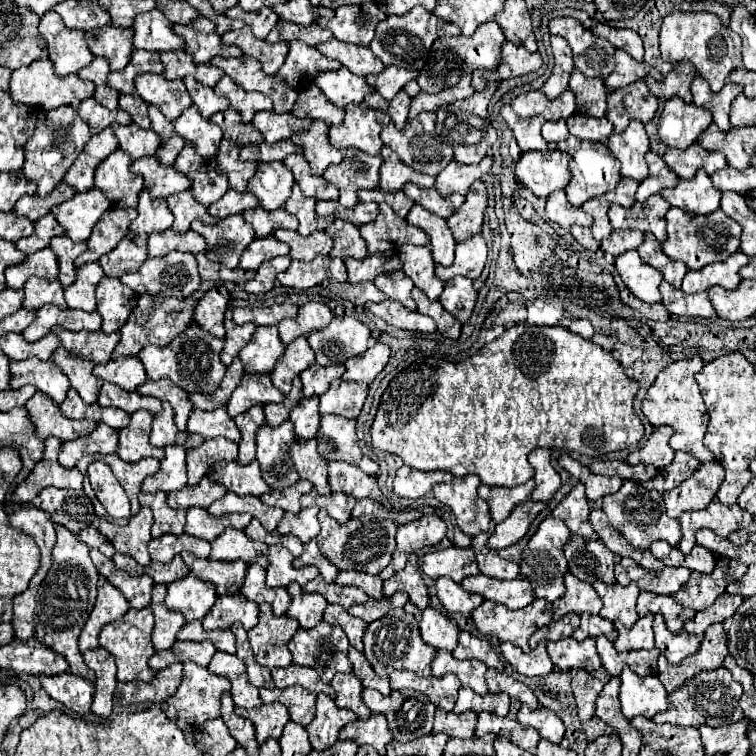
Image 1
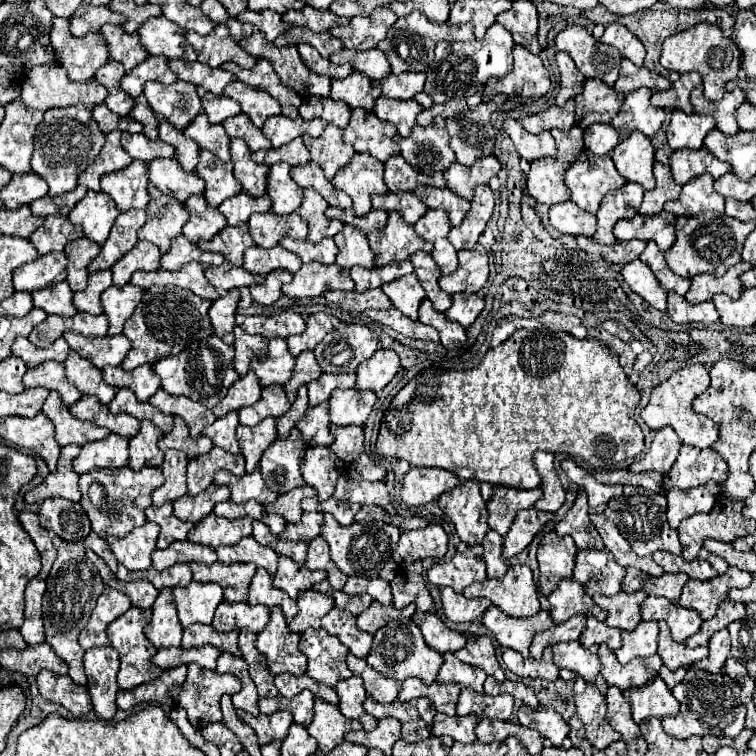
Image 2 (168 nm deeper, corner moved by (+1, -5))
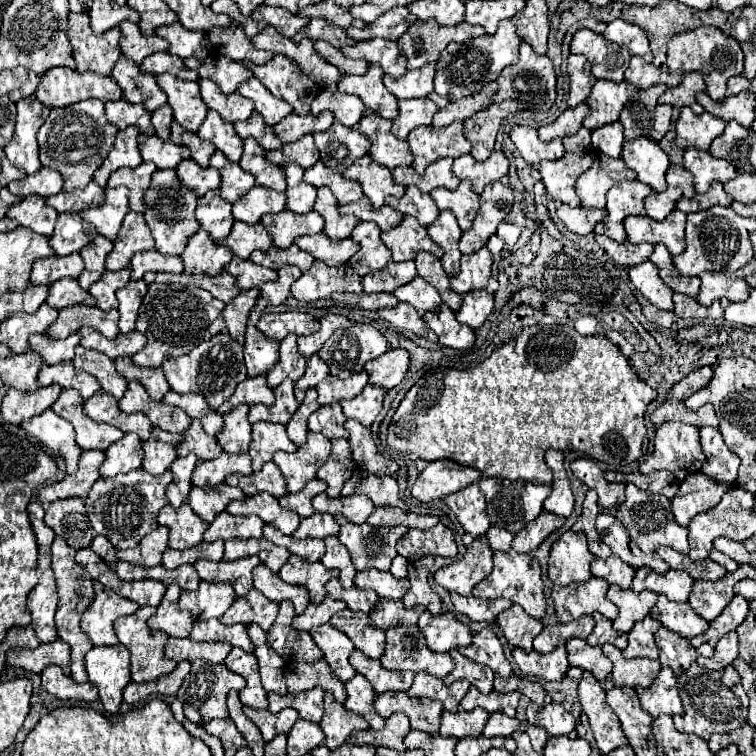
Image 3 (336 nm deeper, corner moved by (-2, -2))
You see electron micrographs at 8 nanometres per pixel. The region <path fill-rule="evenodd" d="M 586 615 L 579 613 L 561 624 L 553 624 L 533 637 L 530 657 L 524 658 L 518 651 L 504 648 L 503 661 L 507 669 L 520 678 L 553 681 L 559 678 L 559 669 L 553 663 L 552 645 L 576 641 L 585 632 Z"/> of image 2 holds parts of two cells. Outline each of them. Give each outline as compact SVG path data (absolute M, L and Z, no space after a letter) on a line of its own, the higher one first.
M579 613L561 624L553 624L542 633L533 637L530 646L530 657L542 659L545 648L552 648L557 643L576 641L585 632L586 615Z
M504 648L503 661L507 669L520 678L553 681L559 678L559 669L553 663L552 648L545 648L542 659L524 658L518 651Z

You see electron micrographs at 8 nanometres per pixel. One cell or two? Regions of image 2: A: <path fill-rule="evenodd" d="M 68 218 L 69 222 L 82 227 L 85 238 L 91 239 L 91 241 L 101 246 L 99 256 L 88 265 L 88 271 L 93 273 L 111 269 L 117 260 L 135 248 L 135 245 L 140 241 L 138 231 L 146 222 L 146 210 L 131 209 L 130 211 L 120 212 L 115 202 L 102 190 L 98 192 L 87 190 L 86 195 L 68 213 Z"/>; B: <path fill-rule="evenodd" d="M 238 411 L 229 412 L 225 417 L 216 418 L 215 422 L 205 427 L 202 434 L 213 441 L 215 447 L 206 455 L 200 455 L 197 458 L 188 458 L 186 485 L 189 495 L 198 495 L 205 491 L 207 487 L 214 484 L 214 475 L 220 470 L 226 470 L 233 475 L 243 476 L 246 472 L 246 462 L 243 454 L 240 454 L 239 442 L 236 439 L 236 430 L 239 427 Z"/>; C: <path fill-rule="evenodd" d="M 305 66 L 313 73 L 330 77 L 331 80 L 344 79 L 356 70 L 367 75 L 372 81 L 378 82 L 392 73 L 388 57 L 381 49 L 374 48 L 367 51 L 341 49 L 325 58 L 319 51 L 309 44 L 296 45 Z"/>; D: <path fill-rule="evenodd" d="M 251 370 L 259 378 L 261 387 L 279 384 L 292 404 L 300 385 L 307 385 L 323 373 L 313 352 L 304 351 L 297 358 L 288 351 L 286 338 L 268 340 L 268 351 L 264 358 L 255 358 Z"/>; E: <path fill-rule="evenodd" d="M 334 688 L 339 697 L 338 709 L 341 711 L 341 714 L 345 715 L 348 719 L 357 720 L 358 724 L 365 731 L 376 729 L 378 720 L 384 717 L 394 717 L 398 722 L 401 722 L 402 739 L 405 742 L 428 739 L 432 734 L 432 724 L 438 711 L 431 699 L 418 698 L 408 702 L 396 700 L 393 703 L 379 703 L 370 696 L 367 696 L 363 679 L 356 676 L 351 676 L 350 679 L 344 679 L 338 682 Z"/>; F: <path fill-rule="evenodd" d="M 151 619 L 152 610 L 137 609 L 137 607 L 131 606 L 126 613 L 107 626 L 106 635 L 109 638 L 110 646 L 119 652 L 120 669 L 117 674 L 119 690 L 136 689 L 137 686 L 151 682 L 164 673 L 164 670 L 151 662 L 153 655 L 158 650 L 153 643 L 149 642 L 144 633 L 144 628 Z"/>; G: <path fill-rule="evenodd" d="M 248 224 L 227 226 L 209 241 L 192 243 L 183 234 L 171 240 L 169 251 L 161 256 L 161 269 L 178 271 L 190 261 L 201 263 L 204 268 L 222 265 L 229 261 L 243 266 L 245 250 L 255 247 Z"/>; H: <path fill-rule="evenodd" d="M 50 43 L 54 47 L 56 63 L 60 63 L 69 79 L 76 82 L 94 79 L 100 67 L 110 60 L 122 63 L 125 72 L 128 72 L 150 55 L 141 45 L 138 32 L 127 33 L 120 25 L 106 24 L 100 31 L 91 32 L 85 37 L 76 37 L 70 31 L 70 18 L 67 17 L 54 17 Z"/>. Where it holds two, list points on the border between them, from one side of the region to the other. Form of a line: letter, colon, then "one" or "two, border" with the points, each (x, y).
A: two, border (120, 212), (110, 229), (101, 246)
B: two, border (215, 446), (220, 446), (230, 452), (239, 454)
C: two, border (328, 59), (335, 64), (347, 62), (353, 70)
D: two, border (296, 358), (292, 374), (283, 385)
E: two, border (368, 696), (362, 702), (363, 707), (377, 720)
F: one
G: two, border (198, 244), (201, 249), (219, 252), (226, 259)
H: two, border (100, 31), (108, 48), (109, 60)

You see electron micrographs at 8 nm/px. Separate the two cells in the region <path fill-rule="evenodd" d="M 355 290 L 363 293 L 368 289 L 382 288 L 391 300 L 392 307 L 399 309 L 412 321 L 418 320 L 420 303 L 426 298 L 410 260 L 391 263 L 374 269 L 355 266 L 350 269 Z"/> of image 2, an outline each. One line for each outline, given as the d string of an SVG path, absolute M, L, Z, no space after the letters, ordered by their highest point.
M410 260L391 263L374 269L364 269L355 266L350 269L350 275L355 282L355 290L363 293L368 289L382 288L387 283L400 279L404 275L414 272L413 263Z
M413 272L410 275L404 275L392 283L383 285L382 290L391 300L392 307L399 309L412 321L418 320L420 303L424 301L426 294L419 284L417 274Z

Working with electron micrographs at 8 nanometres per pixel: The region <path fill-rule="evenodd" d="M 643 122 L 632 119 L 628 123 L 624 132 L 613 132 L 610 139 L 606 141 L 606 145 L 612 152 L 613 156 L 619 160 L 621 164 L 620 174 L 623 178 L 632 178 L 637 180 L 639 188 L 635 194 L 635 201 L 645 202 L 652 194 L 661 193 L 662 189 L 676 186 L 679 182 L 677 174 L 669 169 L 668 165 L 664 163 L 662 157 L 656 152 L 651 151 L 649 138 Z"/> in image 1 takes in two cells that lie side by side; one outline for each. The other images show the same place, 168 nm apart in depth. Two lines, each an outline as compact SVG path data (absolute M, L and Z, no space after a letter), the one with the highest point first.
M632 119L624 132L613 132L606 145L621 164L623 178L632 178L638 183L646 179L649 169L645 154L650 149L649 138L643 122Z
M648 151L645 159L649 169L646 179L639 183L635 201L645 202L652 194L661 193L662 189L676 186L679 182L677 174L669 169L662 157L654 151Z

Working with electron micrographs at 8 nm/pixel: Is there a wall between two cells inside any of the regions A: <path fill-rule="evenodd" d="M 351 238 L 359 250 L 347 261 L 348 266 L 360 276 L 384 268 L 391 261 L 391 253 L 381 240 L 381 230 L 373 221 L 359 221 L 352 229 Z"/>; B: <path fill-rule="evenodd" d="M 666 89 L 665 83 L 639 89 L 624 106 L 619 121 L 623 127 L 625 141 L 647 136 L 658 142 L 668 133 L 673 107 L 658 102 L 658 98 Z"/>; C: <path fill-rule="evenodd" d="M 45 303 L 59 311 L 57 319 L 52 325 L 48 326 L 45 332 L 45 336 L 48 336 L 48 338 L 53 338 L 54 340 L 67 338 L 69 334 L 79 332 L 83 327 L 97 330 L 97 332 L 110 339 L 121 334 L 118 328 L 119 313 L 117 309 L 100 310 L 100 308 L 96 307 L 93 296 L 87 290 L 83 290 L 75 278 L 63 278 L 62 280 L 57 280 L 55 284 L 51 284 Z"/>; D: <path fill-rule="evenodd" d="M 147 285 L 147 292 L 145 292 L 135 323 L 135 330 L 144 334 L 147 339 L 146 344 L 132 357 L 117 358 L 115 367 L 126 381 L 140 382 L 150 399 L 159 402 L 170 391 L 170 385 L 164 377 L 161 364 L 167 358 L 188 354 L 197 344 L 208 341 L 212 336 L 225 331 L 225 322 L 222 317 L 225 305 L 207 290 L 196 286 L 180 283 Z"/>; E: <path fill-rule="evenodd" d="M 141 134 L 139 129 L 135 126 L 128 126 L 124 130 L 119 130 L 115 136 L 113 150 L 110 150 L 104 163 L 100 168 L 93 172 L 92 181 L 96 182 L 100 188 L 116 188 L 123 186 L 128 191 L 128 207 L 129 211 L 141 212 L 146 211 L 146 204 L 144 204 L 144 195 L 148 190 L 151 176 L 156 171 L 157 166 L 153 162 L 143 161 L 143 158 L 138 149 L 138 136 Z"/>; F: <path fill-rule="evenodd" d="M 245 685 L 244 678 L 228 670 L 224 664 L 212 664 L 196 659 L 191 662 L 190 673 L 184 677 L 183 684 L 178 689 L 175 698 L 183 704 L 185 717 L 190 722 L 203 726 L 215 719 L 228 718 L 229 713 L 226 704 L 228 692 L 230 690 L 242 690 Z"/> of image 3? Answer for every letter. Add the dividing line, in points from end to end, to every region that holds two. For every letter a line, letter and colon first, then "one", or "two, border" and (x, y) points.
A: one
B: one
C: two, border (95, 305), (77, 304), (58, 310)
D: two, border (131, 357), (130, 360), (140, 366), (160, 367)
E: two, border (143, 161), (135, 166), (124, 166), (116, 169), (108, 177), (107, 186)
F: one

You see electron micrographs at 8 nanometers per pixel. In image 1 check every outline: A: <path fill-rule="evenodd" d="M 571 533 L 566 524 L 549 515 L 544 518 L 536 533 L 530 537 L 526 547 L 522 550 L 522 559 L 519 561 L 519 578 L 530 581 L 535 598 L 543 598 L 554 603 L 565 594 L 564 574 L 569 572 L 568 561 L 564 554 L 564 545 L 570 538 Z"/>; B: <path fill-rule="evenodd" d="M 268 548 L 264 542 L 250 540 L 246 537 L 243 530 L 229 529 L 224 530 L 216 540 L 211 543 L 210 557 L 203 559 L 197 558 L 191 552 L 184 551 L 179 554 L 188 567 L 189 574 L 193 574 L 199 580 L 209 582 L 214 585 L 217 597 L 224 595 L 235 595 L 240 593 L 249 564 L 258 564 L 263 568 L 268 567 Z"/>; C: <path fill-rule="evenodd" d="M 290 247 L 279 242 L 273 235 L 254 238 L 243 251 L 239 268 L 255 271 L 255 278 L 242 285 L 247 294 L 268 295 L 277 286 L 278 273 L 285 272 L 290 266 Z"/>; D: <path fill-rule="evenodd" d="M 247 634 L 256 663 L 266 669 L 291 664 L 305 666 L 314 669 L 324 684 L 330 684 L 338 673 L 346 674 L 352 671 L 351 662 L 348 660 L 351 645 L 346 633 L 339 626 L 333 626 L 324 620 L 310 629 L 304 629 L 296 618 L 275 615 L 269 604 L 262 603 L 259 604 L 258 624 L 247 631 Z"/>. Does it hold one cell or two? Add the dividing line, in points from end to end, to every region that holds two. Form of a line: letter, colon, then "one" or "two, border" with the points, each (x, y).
A: one
B: two, border (209, 558), (241, 559), (247, 565)
C: two, border (286, 255), (280, 254), (266, 259), (257, 268), (257, 271)
D: two, border (300, 627), (287, 641), (286, 645), (293, 663)

